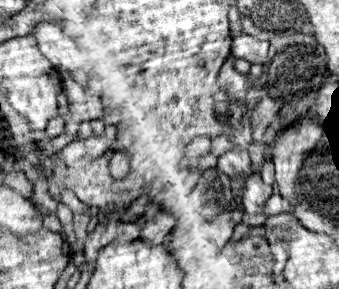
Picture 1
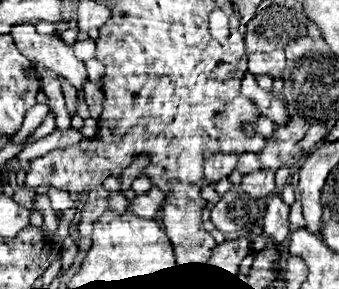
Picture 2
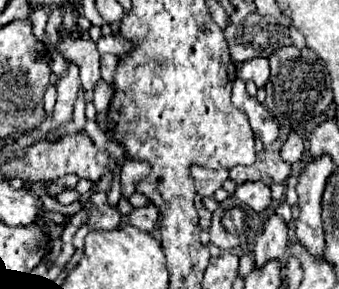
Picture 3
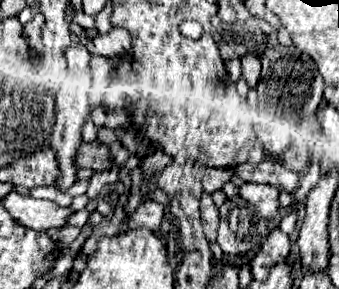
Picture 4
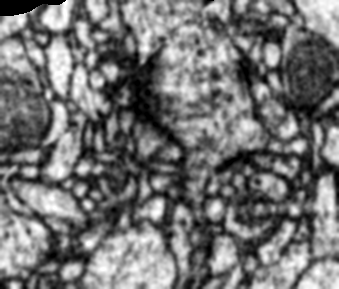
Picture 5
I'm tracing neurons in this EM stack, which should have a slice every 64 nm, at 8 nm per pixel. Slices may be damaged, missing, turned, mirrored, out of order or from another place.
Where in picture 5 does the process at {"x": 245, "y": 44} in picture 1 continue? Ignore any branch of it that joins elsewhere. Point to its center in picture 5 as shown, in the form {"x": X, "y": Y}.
{"x": 271, "y": 51}

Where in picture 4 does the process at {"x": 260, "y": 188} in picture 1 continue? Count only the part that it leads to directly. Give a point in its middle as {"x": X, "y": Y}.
{"x": 275, "y": 251}

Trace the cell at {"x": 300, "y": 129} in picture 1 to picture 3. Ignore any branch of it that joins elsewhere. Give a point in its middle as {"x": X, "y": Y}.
{"x": 309, "y": 229}

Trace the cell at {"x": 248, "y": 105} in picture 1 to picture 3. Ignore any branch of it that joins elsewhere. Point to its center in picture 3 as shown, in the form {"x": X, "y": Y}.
{"x": 269, "y": 168}

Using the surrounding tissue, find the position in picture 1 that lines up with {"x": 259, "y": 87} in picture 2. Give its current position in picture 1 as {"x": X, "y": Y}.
{"x": 237, "y": 70}

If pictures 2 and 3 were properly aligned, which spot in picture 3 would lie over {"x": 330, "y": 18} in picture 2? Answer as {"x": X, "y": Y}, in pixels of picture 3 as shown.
{"x": 323, "y": 30}

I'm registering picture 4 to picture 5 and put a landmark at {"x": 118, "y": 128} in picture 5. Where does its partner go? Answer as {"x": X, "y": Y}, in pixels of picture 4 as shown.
{"x": 122, "y": 138}

